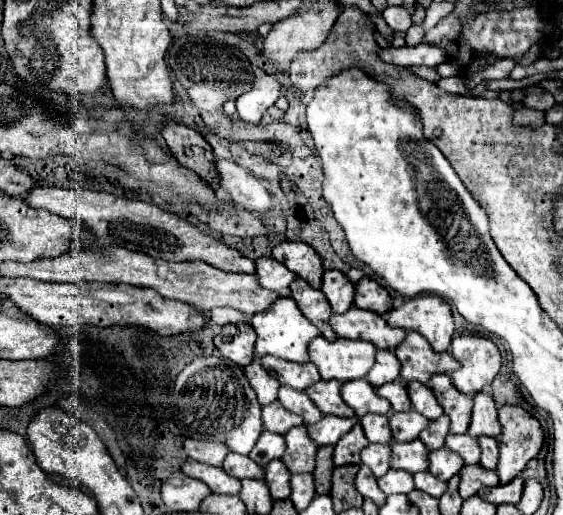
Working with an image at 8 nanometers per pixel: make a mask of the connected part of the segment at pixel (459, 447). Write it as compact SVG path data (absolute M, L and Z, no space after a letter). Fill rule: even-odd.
M449 433L447 439L445 439L445 447L459 453L461 459L465 461L465 465L477 465L479 463L481 449L479 449L477 441L471 439L469 435L453 435L453 433Z

